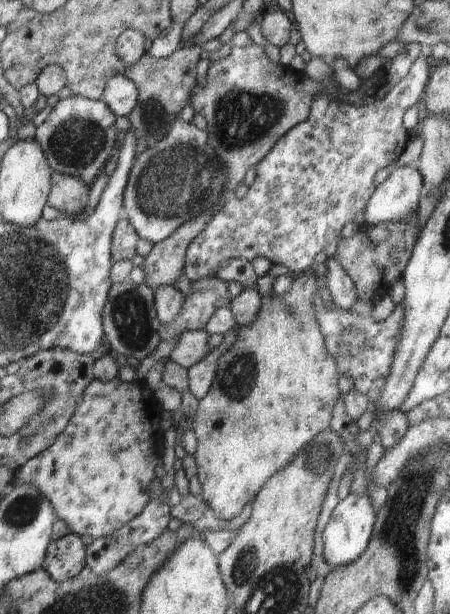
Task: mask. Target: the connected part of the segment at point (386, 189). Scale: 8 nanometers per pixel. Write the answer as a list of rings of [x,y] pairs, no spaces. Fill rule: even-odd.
[[[416,165],[395,166],[388,177],[375,188],[365,206],[364,224],[397,224],[416,214],[424,186]]]

